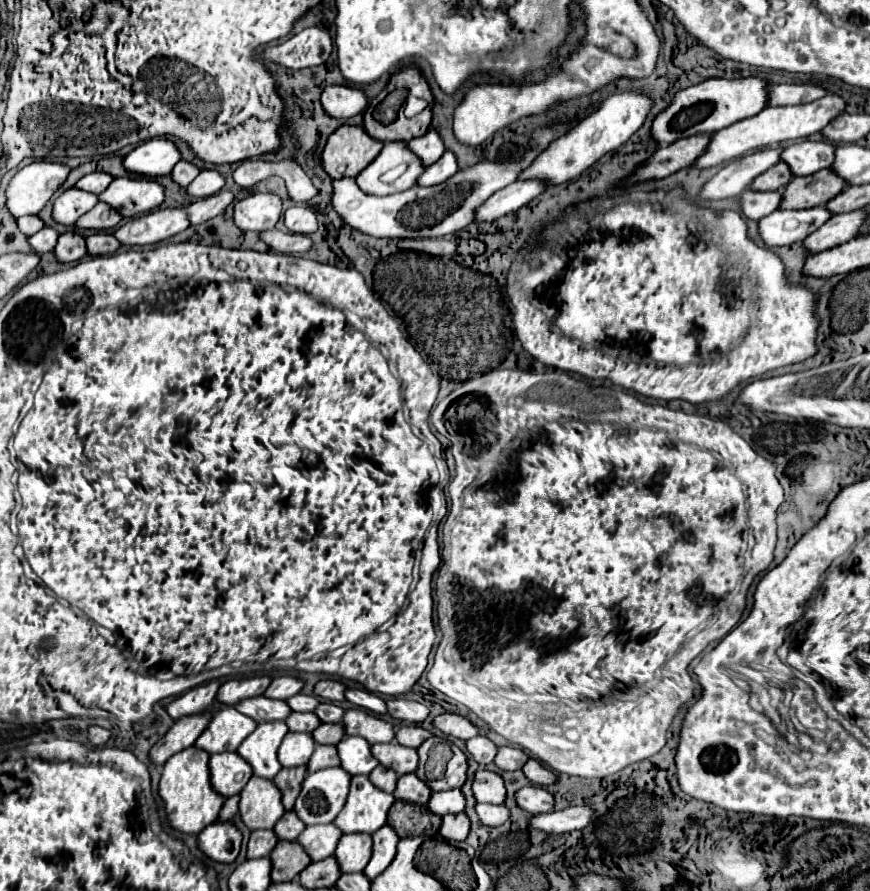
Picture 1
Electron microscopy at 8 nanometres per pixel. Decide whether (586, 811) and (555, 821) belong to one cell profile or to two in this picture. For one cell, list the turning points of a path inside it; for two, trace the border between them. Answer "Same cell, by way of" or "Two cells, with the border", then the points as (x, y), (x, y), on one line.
Same cell, by way of (576, 822)

